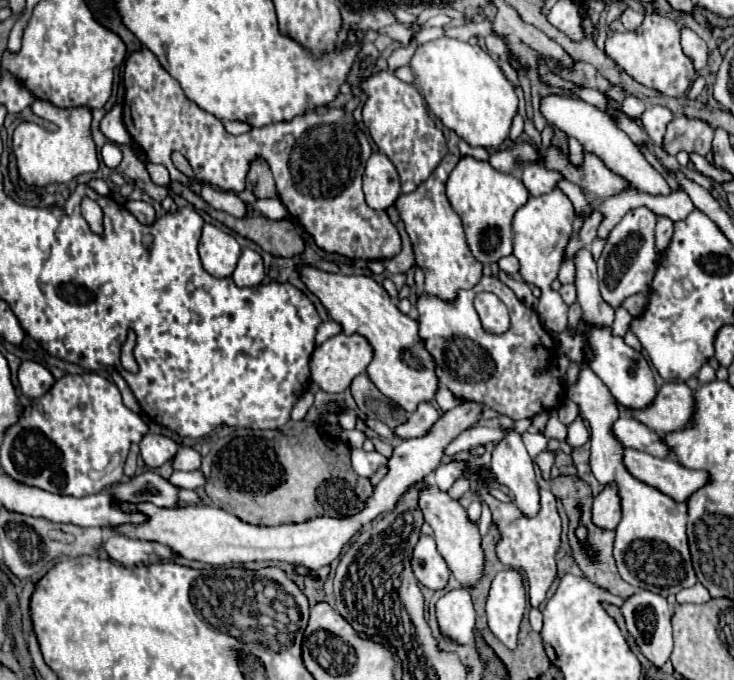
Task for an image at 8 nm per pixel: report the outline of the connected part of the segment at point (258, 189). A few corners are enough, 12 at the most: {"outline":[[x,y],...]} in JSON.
{"outline":[[264,160],[250,166],[246,188],[256,198],[278,198]]}

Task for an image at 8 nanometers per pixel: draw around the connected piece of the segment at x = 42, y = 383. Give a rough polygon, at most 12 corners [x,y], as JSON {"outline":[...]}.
{"outline":[[26,360],[18,370],[22,396],[40,398],[54,386],[52,372]]}

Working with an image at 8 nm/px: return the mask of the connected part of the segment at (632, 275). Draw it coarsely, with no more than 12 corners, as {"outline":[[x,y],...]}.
{"outline":[[630,210],[598,258],[600,296],[614,310],[648,292],[656,214]]}

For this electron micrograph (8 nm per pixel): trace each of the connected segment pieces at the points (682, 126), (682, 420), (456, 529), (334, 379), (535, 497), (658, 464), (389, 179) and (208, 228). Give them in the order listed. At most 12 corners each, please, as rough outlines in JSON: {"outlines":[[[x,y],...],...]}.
{"outlines":[[[676,116],[664,136],[666,152],[680,150],[706,156],[714,130],[704,120],[688,128]],[[660,388],[652,406],[620,412],[662,434],[684,430],[694,416],[694,390]],[[432,484],[420,508],[464,588],[484,576],[478,524]],[[360,334],[328,338],[310,358],[312,382],[344,392],[374,350]],[[510,430],[492,452],[492,472],[524,516],[540,512],[534,462]],[[632,448],[624,464],[634,478],[686,502],[710,480],[676,458]],[[374,152],[364,170],[366,203],[394,206],[400,178],[388,156]],[[204,224],[198,252],[208,274],[228,278],[240,258],[234,236]]]}

